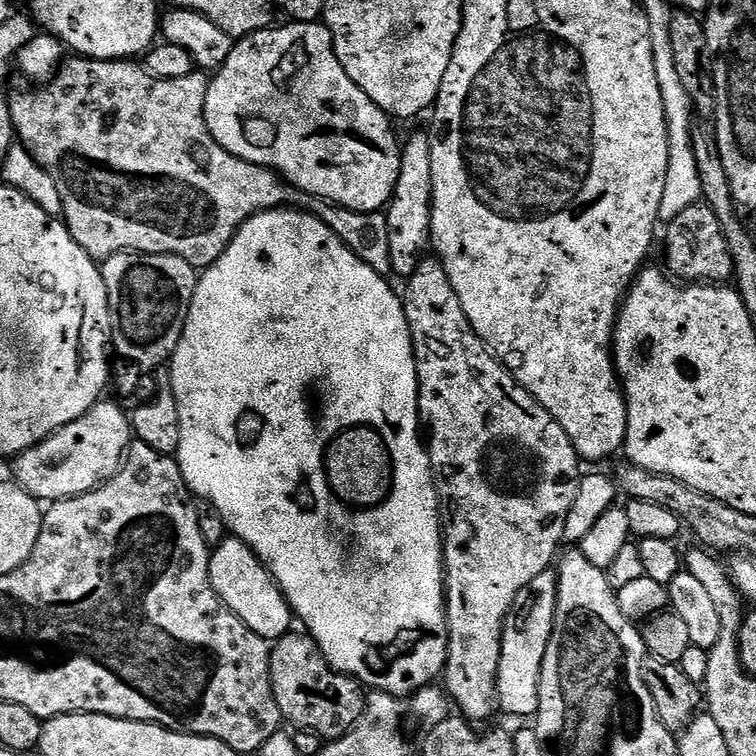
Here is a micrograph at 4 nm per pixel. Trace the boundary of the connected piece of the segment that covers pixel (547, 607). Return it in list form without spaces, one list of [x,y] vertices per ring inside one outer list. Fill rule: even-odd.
[[[549,570],[538,574],[530,586],[522,586],[518,598],[504,620],[504,634],[502,636],[502,654],[500,655],[498,678],[496,679],[496,695],[498,708],[501,713],[509,712],[512,716],[535,717],[539,710],[539,684],[542,674],[543,659],[550,645],[550,638],[555,626],[555,612],[559,598],[559,578],[555,571]]]

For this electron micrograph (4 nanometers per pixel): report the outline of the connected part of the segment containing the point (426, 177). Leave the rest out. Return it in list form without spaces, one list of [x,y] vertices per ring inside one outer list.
[[[427,131],[416,132],[400,149],[398,182],[394,182],[394,194],[386,209],[386,226],[390,230],[390,266],[392,276],[410,278],[425,263],[424,251],[432,244],[432,191],[434,190],[434,166],[430,162],[431,135]]]

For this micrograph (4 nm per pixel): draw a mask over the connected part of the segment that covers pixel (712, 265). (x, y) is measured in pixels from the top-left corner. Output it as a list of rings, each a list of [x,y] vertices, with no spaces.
[[[703,202],[682,210],[678,218],[667,221],[664,232],[664,260],[668,263],[669,277],[680,282],[707,282],[720,286],[733,279],[732,251],[726,242],[722,222],[710,205]]]

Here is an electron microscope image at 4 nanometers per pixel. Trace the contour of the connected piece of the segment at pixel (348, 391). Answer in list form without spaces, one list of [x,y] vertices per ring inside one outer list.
[[[291,207],[274,208],[271,212],[259,212],[251,216],[243,226],[236,231],[236,237],[230,242],[230,246],[209,268],[203,269],[202,275],[197,279],[194,298],[190,302],[190,310],[186,318],[186,326],[182,330],[182,338],[176,347],[176,353],[172,355],[170,369],[172,368],[172,381],[170,387],[174,398],[178,402],[178,422],[180,423],[180,445],[174,453],[178,461],[184,480],[188,483],[189,493],[193,497],[201,496],[204,502],[216,509],[216,513],[224,520],[225,529],[235,539],[246,542],[250,550],[268,568],[268,572],[276,579],[276,585],[282,590],[282,594],[288,600],[292,608],[293,617],[305,624],[307,635],[320,647],[320,652],[326,658],[326,662],[335,672],[343,676],[351,676],[359,680],[365,689],[377,692],[388,692],[392,696],[409,697],[422,688],[427,688],[433,683],[432,680],[444,671],[444,664],[448,660],[448,606],[446,603],[446,569],[444,566],[444,533],[442,531],[442,501],[440,491],[436,489],[436,478],[432,475],[432,459],[428,457],[428,449],[425,441],[420,441],[422,436],[422,417],[420,414],[420,383],[416,377],[416,351],[412,348],[412,335],[410,326],[406,322],[403,299],[394,289],[388,285],[385,277],[379,276],[362,258],[358,258],[346,247],[334,234],[330,226],[326,226],[318,217],[307,210],[293,210]]]

